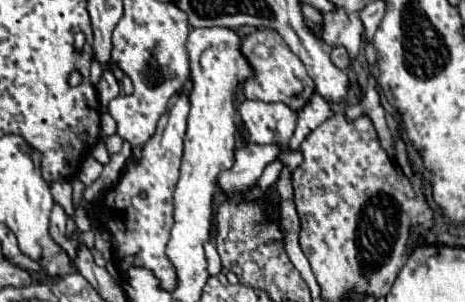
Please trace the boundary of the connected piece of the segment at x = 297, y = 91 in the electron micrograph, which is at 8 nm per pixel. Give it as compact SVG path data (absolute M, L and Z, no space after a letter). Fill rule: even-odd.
M260 29L260 31L244 37L242 51L248 57L250 65L254 67L254 73L256 73L256 77L248 79L242 85L244 95L248 99L260 99L260 101L266 101L266 103L284 101L290 109L300 111L306 105L306 101L314 95L314 81L308 77L304 63L288 49L288 45L284 43L284 39L274 29ZM258 43L262 43L262 45L266 45L270 49L270 55L266 59L262 59L262 57L256 55L254 49L256 49Z

